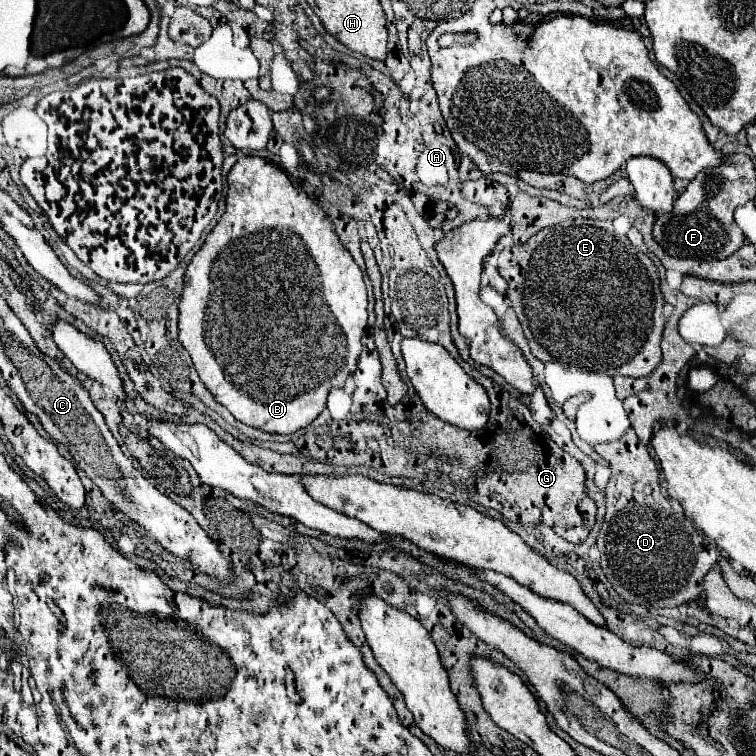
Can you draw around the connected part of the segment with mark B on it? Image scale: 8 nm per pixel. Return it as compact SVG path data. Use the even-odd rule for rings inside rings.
M243 156L241 160L237 160L237 164L231 168L229 176L227 176L227 208L225 208L225 214L221 216L221 220L215 224L215 228L211 230L211 234L207 236L207 240L203 242L201 250L191 258L187 270L185 270L185 284L183 284L183 292L181 292L181 302L179 302L179 340L183 344L183 348L191 354L191 360L193 360L193 366L195 370L199 372L199 378L201 382L205 384L205 388L213 394L213 398L225 406L239 422L247 424L247 426L253 426L253 428L261 428L265 432L275 432L275 434L293 434L305 426L309 426L325 408L325 402L327 402L327 396L329 396L329 390L331 388L343 388L345 380L349 374L355 372L355 364L357 364L357 358L361 354L361 336L365 334L365 326L367 326L367 290L365 290L365 284L363 284L363 274L359 270L359 266L355 264L355 260L351 258L349 250L341 244L335 228L333 228L333 222L331 218L323 212L323 208L313 202L307 194L303 194L301 190L295 190L293 188L293 182L291 178L287 176L287 172L283 168L279 168L277 164L273 164L271 160L265 160L261 156ZM277 256L281 258L279 266L275 266L275 260ZM213 264L231 264L231 280L225 282L225 272L223 274L215 274L213 272ZM325 306L329 310L329 316L333 316L333 324L325 324ZM227 312L237 312L241 314L243 322L245 324L251 324L249 318L261 318L261 322L257 324L255 330L251 332L241 332L241 334L233 334L231 330L231 318L227 316Z

